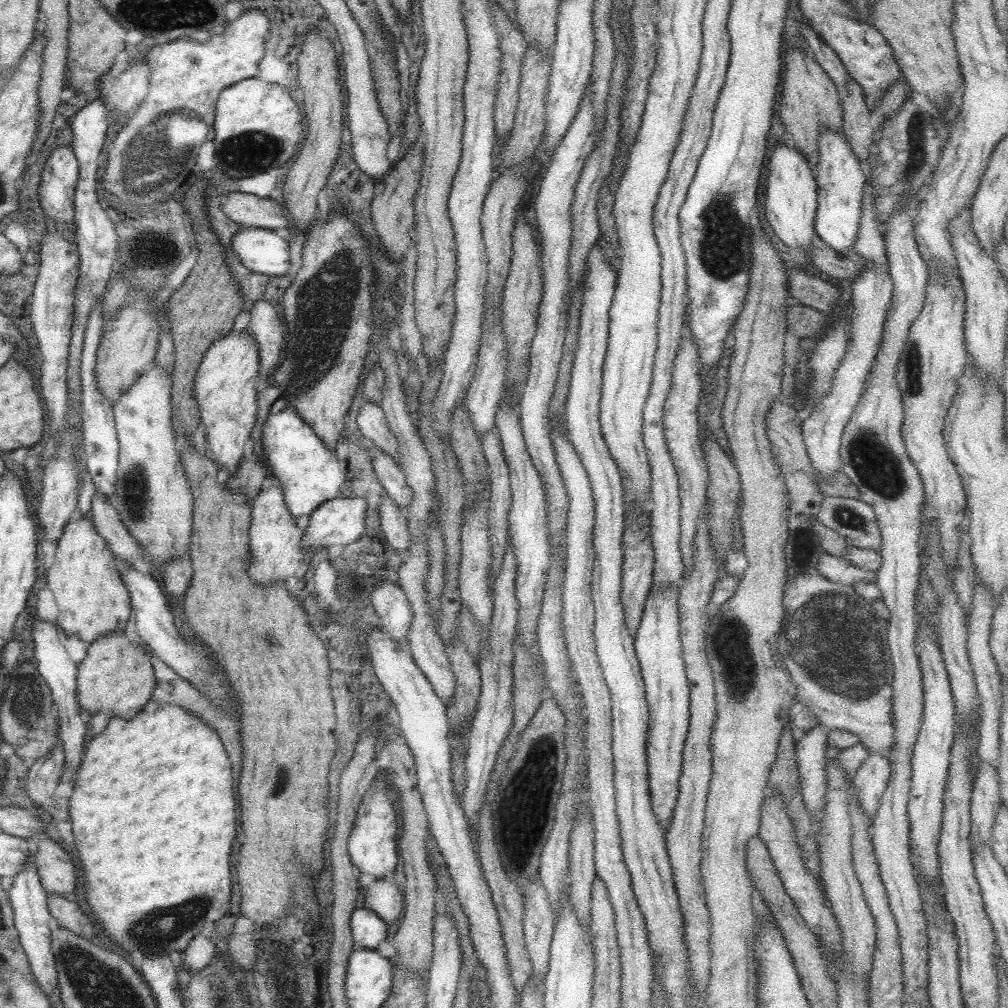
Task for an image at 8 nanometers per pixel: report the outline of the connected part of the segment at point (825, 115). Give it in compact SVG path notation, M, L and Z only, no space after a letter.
M797 44L788 48L787 55L783 56L782 71L780 72L781 100L779 100L779 118L783 125L783 142L794 150L798 150L809 163L817 160L818 148L816 140L819 131L837 131L841 133L841 92L837 92L835 83L826 72L807 58Z

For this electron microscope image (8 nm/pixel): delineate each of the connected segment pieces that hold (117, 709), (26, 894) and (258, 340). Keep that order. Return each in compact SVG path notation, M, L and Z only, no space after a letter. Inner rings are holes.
M111 632L100 636L86 646L85 656L76 668L75 696L78 707L85 714L102 714L107 718L118 716L121 720L129 720L135 716L142 706L150 700L151 689L155 686L153 671L149 657L141 646L131 641L122 632Z
M26 858L26 867L18 873L15 873L7 882L10 887L6 890L10 907L12 908L12 921L18 942L27 958L31 977L36 980L38 987L43 991L45 988L54 988L56 986L56 976L54 968L53 954L49 947L49 911L46 907L47 893L43 890L38 879L36 866L32 859Z
M263 299L255 301L248 313L249 322L246 331L250 332L258 350L258 375L255 388L260 391L270 386L270 374L280 361L285 330L275 307Z

